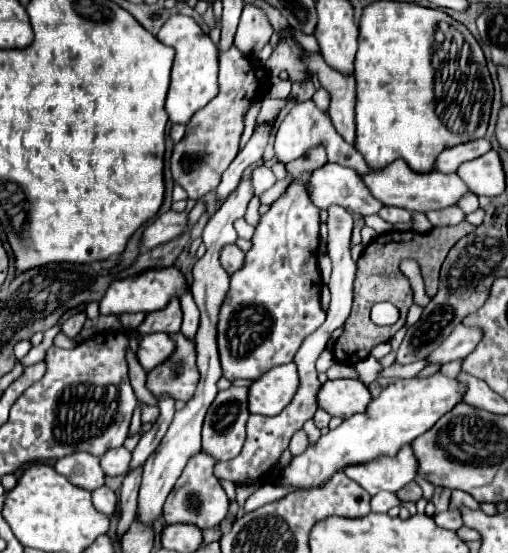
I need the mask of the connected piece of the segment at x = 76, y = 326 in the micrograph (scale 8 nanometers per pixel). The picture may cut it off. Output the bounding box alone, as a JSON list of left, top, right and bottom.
[61,312,87,338]

